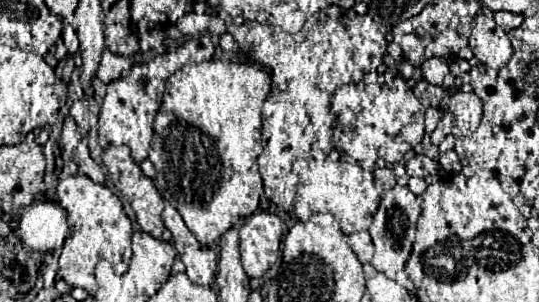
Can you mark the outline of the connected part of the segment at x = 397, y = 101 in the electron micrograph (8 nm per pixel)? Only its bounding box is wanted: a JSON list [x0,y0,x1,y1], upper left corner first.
[332,71,424,171]

